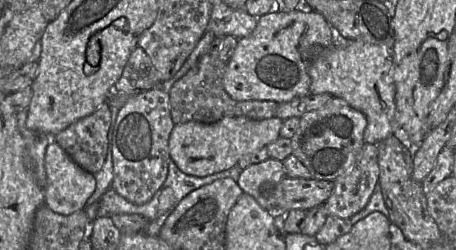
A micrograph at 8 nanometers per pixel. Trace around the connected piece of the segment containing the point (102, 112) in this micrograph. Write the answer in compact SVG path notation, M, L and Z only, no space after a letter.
M107 102L53 137L82 169L95 174L103 167L108 152L111 109Z

